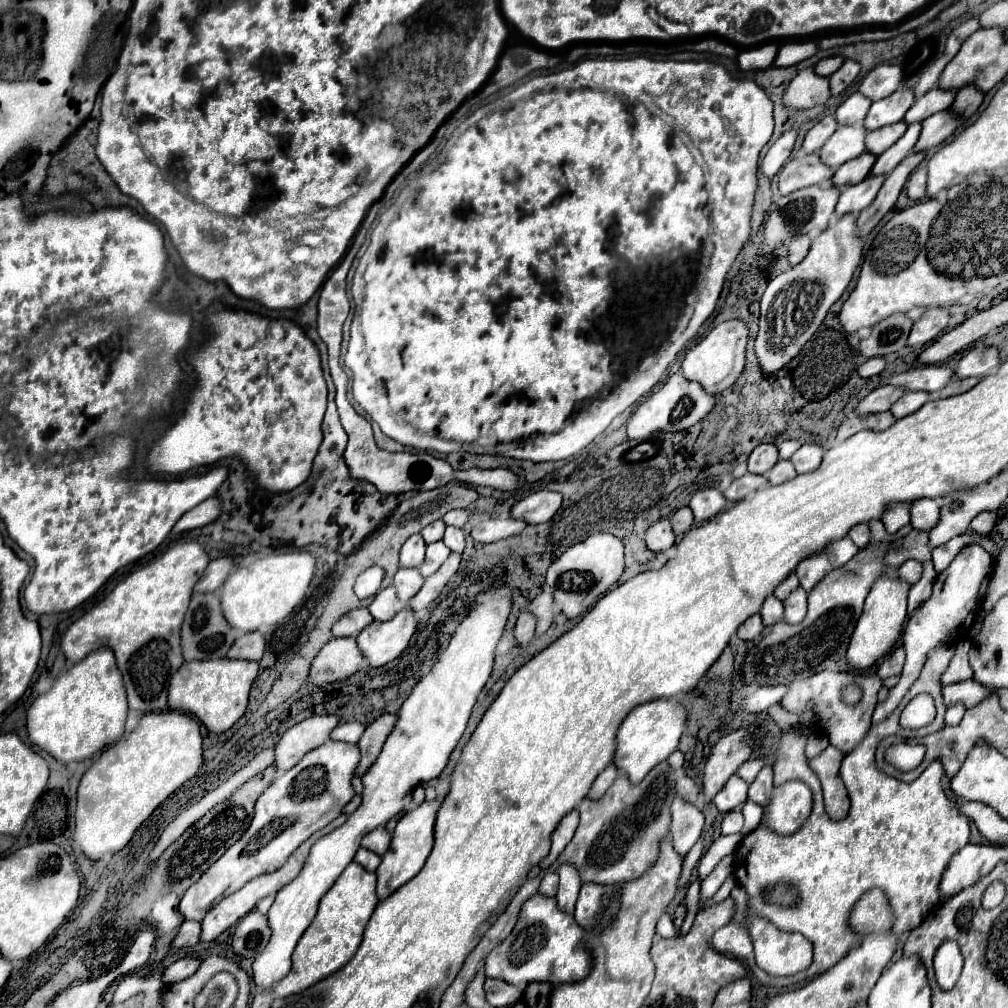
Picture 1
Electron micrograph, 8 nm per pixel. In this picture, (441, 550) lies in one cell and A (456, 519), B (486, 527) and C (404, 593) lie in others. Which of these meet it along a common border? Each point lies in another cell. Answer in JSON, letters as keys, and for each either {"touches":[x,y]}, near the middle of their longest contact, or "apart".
{"A":"apart","B":"apart","C":{"touches":[421,573]}}

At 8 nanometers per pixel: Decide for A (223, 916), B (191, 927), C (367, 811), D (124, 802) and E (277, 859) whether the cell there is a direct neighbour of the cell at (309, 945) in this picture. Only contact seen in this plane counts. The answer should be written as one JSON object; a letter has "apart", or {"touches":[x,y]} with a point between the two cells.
{"A":"apart","B":"apart","C":{"touches":[310,923]},"D":"apart","E":"apart"}

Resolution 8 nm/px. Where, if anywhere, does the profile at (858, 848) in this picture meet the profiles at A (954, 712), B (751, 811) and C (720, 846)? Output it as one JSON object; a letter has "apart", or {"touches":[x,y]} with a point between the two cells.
{"A":{"touches":[943,717]},"B":{"touches":[753,830]},"C":{"touches":[739,845]}}

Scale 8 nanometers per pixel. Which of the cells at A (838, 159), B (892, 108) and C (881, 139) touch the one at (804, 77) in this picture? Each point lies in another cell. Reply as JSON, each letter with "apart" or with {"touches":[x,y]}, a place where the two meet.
{"A":"apart","B":"apart","C":"apart"}

